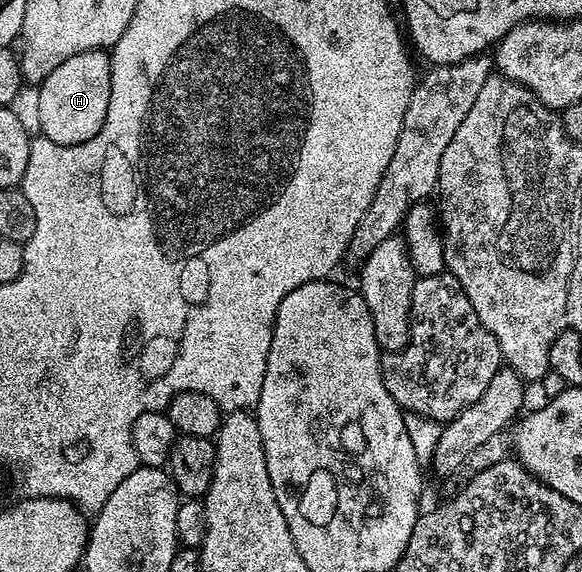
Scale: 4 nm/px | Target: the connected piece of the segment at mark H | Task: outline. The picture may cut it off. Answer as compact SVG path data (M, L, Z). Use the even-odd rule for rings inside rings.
M107 50L87 51L62 61L54 73L39 84L36 95L36 119L40 122L39 134L63 147L82 145L102 129L110 109L112 84L112 57Z

